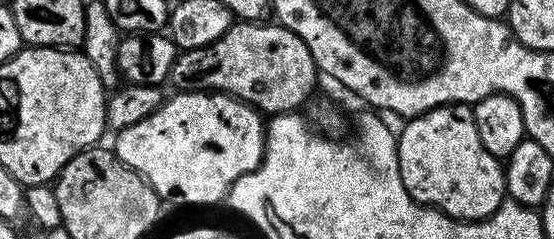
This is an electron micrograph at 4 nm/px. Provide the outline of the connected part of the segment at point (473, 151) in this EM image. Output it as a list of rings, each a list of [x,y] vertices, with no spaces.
[[[466,105],[433,107],[430,111],[411,118],[407,122],[410,124],[398,135],[398,160],[404,189],[408,189],[408,193],[417,203],[437,207],[445,215],[453,215],[463,221],[471,217],[490,215],[501,205],[504,198],[503,188],[499,186],[504,179],[503,164],[493,159],[488,149],[484,149],[484,145],[480,145],[480,133],[476,133],[476,125],[471,115],[471,108]]]

